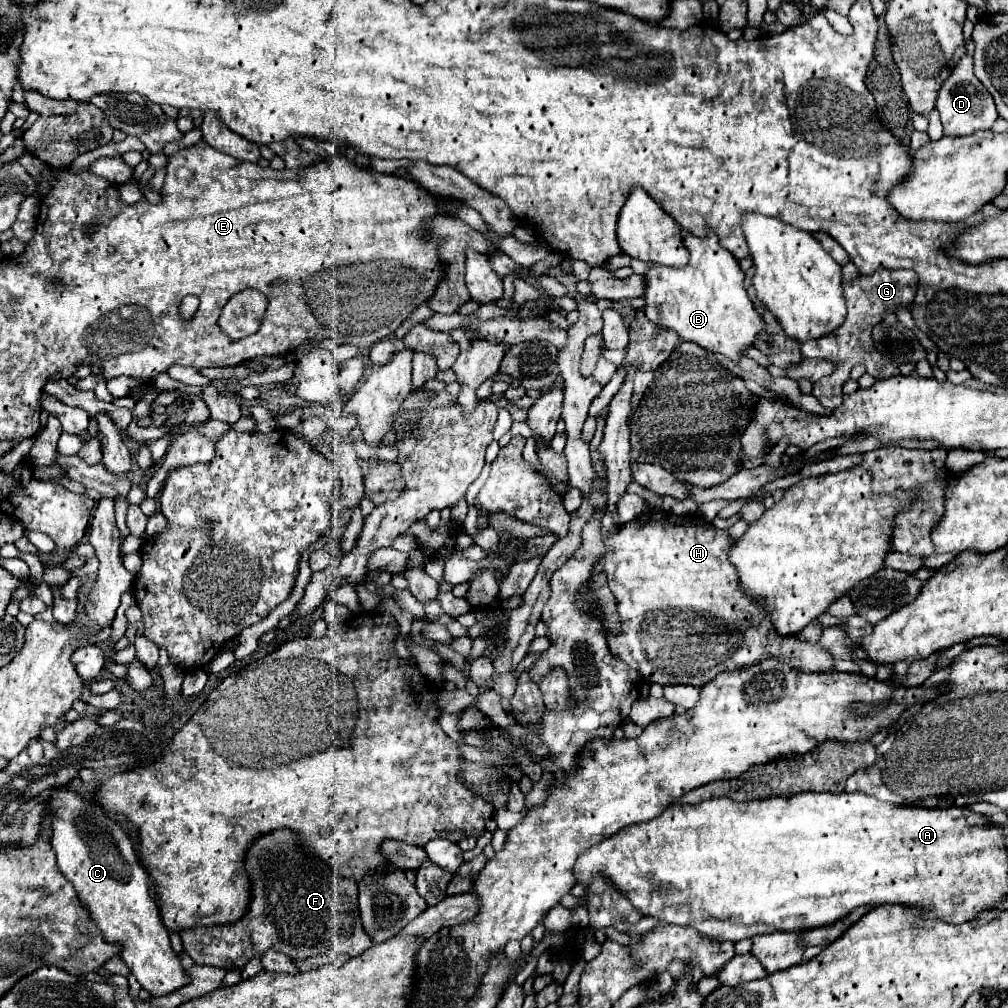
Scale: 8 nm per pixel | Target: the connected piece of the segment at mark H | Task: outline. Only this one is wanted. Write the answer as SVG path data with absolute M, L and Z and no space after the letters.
M662 510L646 512L638 520L622 524L618 532L604 538L606 552L596 560L592 574L604 574L608 578L608 588L616 598L616 608L620 614L620 632L608 630L606 634L610 652L630 668L640 672L644 670L644 674L650 676L650 682L658 682L662 686L704 686L704 682L710 682L712 676L720 672L744 666L750 668L772 656L802 672L832 670L834 658L824 654L820 646L802 644L794 636L774 634L760 602L752 602L740 592L736 568L726 556L730 546L732 538L724 530L714 530L698 514L676 516Z

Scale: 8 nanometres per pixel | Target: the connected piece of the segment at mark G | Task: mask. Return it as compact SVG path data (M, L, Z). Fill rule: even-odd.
M880 268L872 274L862 274L850 282L844 282L842 286L844 286L844 298L848 306L848 314L842 326L836 328L832 334L826 334L818 340L808 340L802 344L804 358L822 358L834 364L834 372L822 378L820 382L814 382L814 388L812 388L812 396L816 396L826 410L836 410L842 404L842 384L848 380L852 366L864 366L866 372L874 376L876 380L888 380L892 376L898 376L896 370L890 374L890 370L882 366L880 352L876 350L872 340L872 330L884 318L884 312L898 314L900 308L908 308L912 304L916 296L916 288L918 288L918 278L916 278L916 272L912 270Z

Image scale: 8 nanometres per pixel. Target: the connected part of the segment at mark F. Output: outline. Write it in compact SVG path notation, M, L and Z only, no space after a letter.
M286 828L262 834L248 848L246 858L244 858L244 870L250 880L252 900L240 920L232 924L224 924L224 926L196 926L196 930L184 928L180 932L184 952L192 956L196 964L208 964L208 966L216 966L222 970L234 970L234 968L242 968L250 958L262 956L270 948L290 958L304 960L304 958L310 958L310 956L316 956L328 950L336 942L350 940L350 956L362 954L366 948L374 944L362 930L362 922L358 914L358 886L346 878L338 878L338 874L326 862L320 862L316 856L312 856L304 848L300 834L286 830Z

